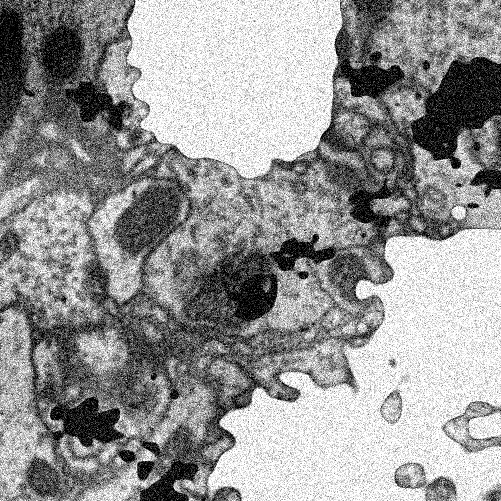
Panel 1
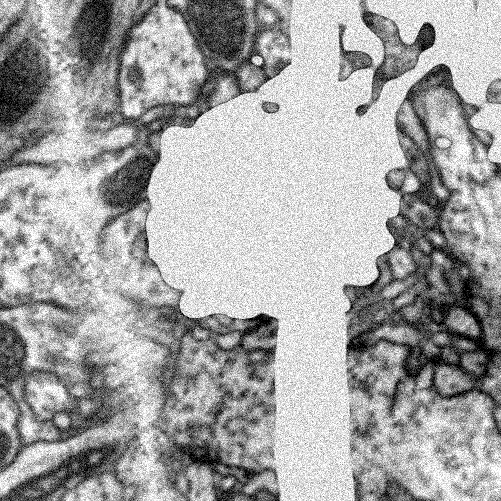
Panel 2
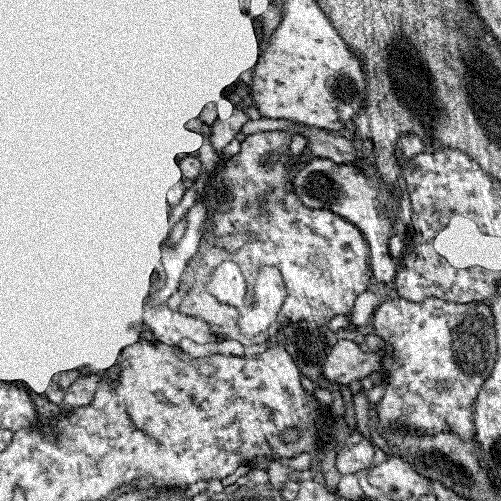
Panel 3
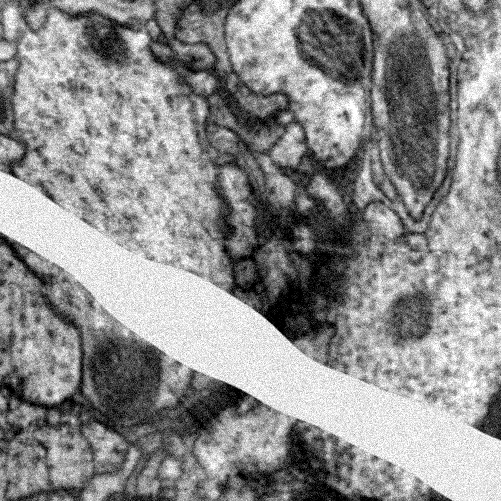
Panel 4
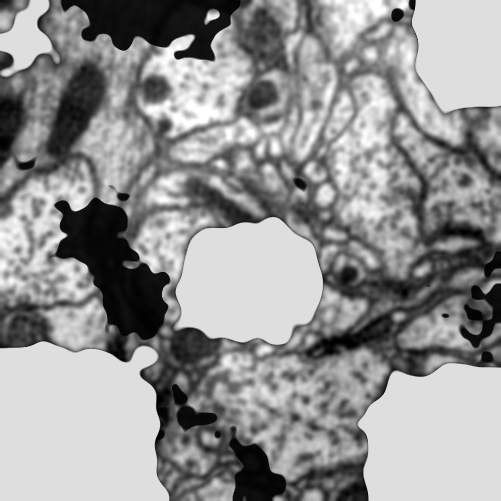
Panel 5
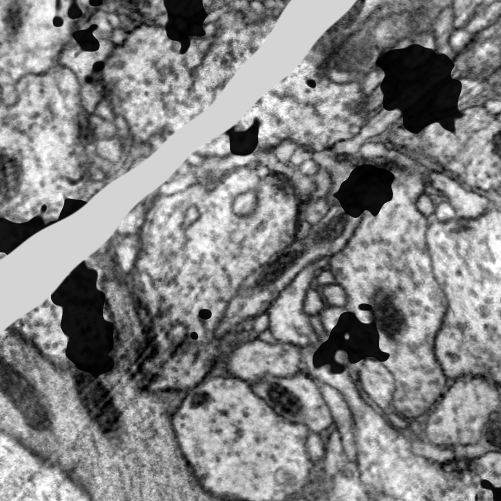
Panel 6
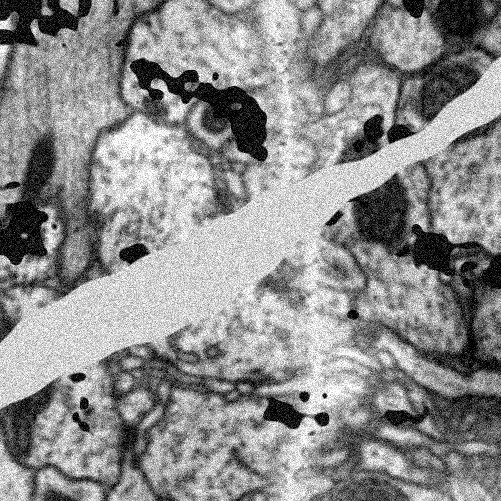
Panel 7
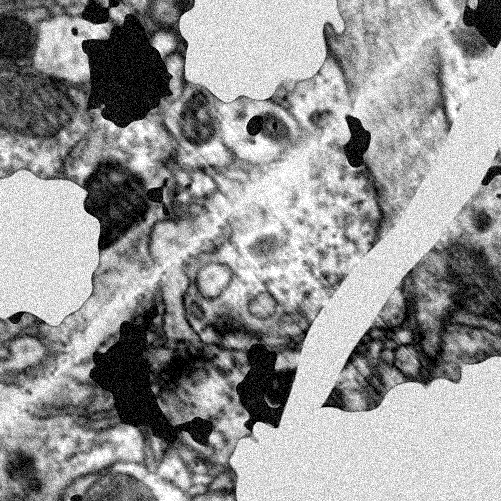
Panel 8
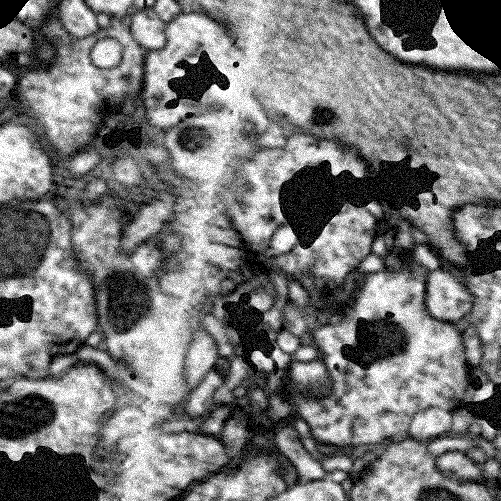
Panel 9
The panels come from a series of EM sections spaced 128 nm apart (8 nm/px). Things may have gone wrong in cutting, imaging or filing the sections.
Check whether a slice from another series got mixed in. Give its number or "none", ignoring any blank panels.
4

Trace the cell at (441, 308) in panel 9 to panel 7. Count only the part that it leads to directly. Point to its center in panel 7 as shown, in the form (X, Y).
(138, 403)

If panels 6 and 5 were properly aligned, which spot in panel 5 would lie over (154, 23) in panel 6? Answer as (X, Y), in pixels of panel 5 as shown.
(204, 482)

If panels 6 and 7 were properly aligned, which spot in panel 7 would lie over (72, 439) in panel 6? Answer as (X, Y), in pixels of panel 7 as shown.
(11, 97)

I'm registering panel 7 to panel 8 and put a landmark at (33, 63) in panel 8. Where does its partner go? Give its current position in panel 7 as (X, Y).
(446, 47)

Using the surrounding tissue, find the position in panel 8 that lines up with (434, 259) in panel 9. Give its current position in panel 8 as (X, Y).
(424, 366)

